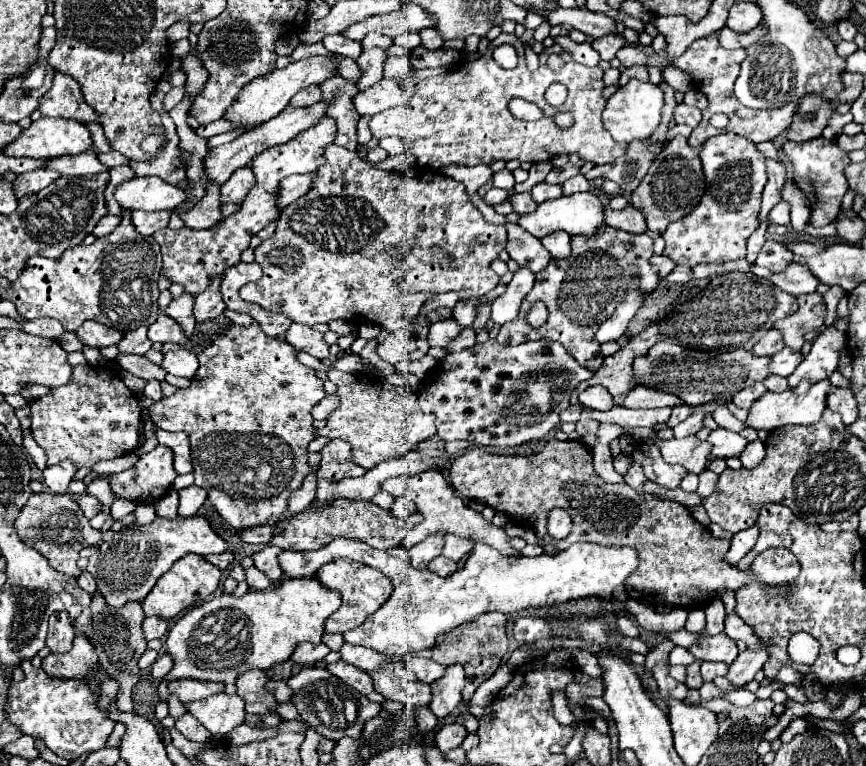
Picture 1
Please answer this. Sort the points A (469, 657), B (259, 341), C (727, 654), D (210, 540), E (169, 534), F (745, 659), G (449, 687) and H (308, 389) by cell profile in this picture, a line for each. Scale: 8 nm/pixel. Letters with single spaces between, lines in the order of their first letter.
A
B H
C
D E
F
G

